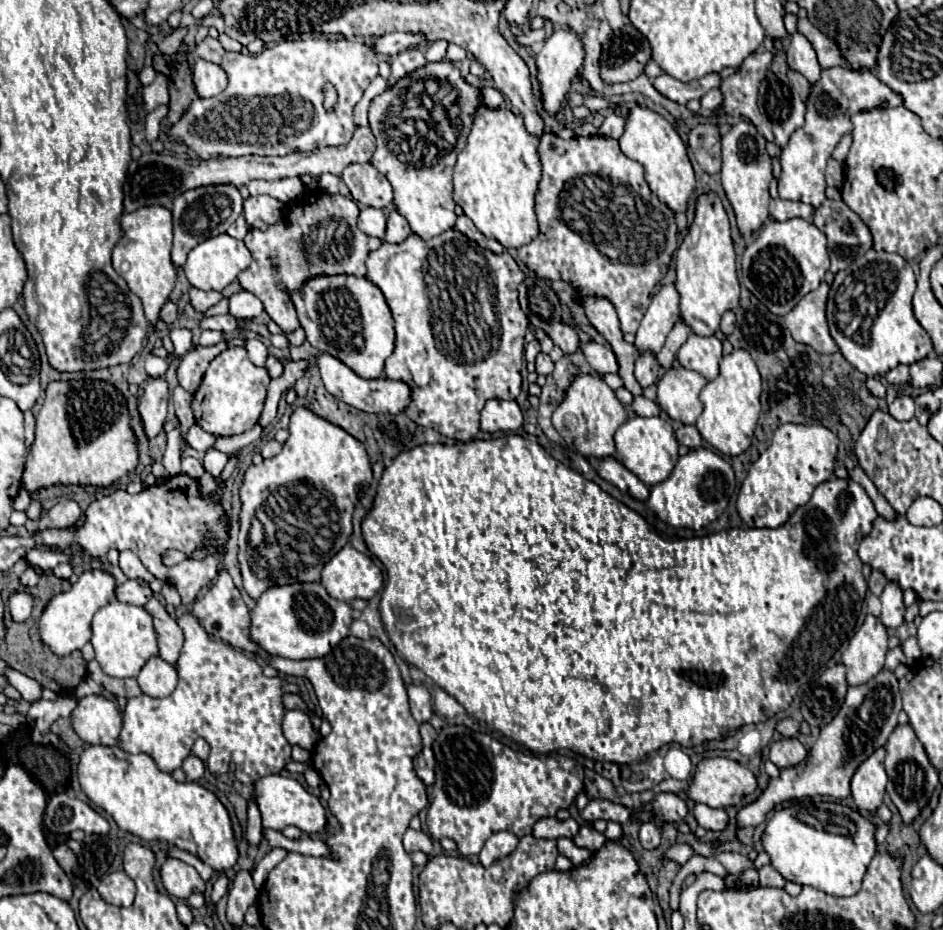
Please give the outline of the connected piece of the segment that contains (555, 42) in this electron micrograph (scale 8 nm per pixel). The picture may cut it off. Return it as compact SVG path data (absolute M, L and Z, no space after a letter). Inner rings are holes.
M558 29L552 37L546 39L542 51L536 55L538 81L542 85L542 101L544 101L544 109L546 111L550 111L550 113L558 113L560 111L564 95L570 89L570 83L578 75L578 69L582 67L582 59L584 59L582 35L576 33L574 29Z

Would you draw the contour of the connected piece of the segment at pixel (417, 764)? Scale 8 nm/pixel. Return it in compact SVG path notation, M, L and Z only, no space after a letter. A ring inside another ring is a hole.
M424 749L416 759L414 759L414 769L416 775L426 783L432 785L434 783L434 755L430 749Z

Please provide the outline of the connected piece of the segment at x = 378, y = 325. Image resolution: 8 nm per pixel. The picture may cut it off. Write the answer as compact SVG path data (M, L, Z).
M316 275L316 279L308 279L300 291L292 291L292 303L312 347L340 359L362 379L378 379L382 375L384 361L394 351L394 319L382 291L370 279L356 275Z

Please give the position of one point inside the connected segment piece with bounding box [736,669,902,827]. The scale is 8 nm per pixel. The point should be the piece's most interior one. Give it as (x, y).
(868, 716)

